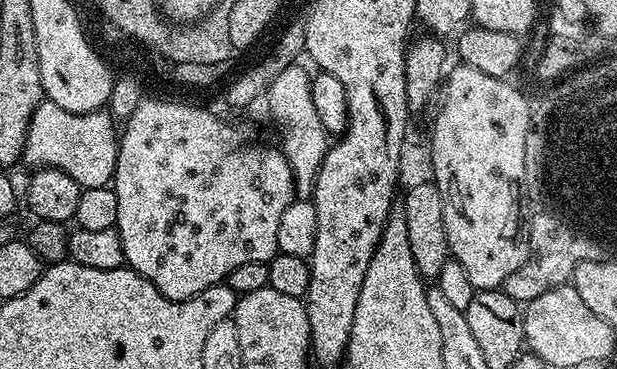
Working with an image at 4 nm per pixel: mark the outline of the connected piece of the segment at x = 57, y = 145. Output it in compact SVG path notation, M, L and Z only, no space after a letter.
M43 99L36 106L36 110L30 119L26 145L22 150L22 160L31 164L31 169L59 168L68 178L72 178L83 188L105 188L113 181L114 171L118 165L118 141L120 139L119 129L114 129L115 117L109 111L99 110L97 112L85 112L76 114L64 110L64 106L56 106L56 102Z

